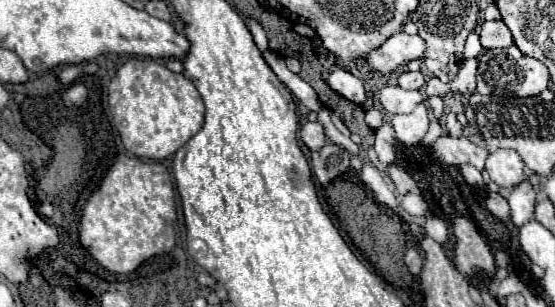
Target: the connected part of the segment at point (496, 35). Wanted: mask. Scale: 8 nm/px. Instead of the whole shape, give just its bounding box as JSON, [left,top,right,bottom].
[481,21,513,49]

